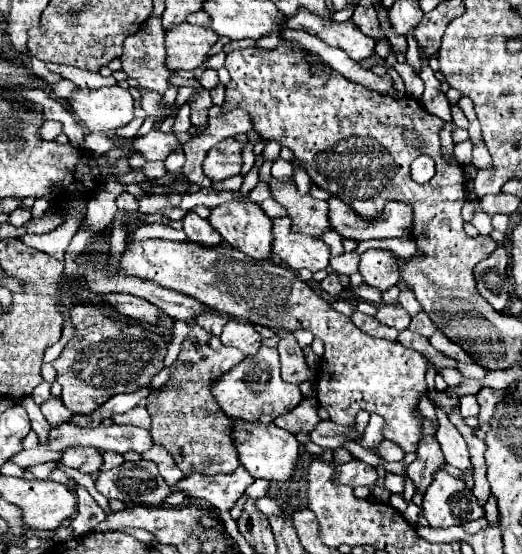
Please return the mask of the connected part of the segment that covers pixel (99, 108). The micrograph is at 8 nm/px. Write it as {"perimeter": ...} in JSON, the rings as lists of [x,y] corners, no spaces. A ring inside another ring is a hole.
{"perimeter":[[[118,84],[96,90],[78,88],[68,104],[88,132],[112,132],[134,118],[134,100]]]}

